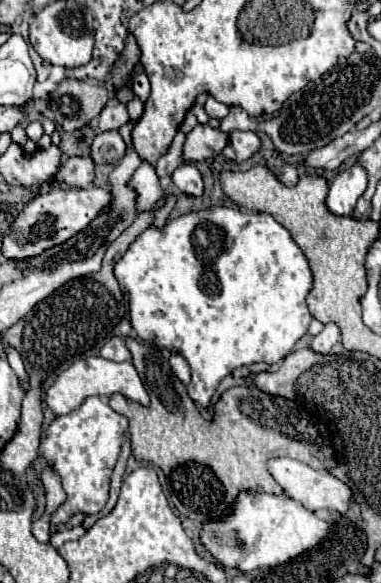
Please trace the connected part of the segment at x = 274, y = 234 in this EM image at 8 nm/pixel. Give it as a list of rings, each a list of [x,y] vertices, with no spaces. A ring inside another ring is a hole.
[[[213,206],[207,210],[199,212],[189,212],[183,216],[177,216],[173,220],[167,220],[163,228],[149,226],[145,232],[141,232],[135,242],[127,248],[123,258],[115,264],[115,278],[127,288],[129,292],[129,312],[131,312],[131,324],[137,332],[137,336],[145,342],[151,342],[155,346],[165,346],[167,350],[175,350],[183,354],[191,366],[191,382],[187,384],[189,396],[199,402],[201,406],[209,406],[209,400],[213,392],[217,390],[219,382],[231,374],[239,366],[255,364],[255,362],[265,362],[265,364],[275,364],[281,362],[295,346],[295,342],[307,332],[311,314],[305,306],[305,296],[309,294],[313,286],[313,274],[309,270],[309,264],[301,252],[301,248],[293,242],[291,234],[267,212],[245,212],[245,210],[235,210],[235,208],[225,208],[225,206]]]

